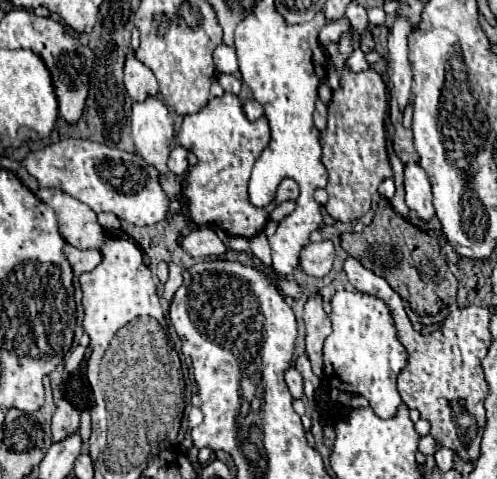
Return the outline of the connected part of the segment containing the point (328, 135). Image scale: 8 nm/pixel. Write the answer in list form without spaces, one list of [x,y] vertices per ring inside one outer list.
[[[348,67],[342,69],[340,87],[332,93],[332,101],[328,103],[328,125],[320,131],[322,165],[328,171],[328,201],[324,207],[336,221],[348,223],[366,215],[372,207],[372,197],[378,193],[378,185],[386,177],[392,177],[384,137],[386,109],[386,85],[376,71],[354,73]]]

